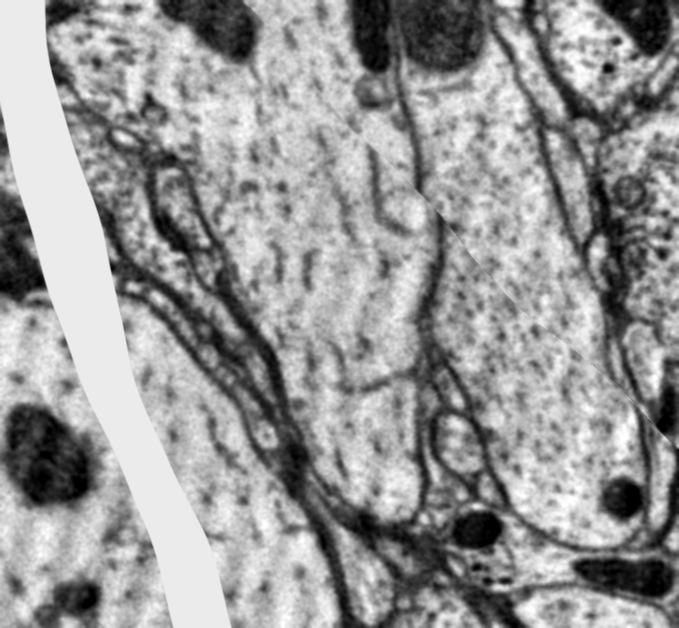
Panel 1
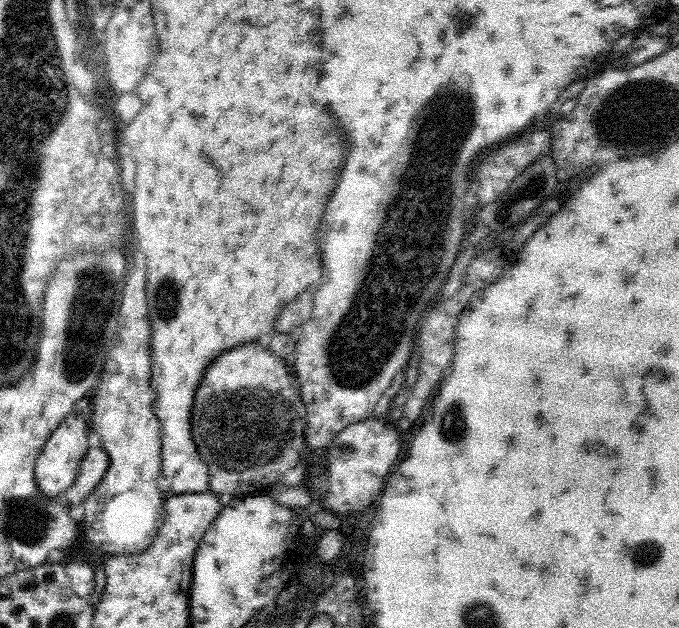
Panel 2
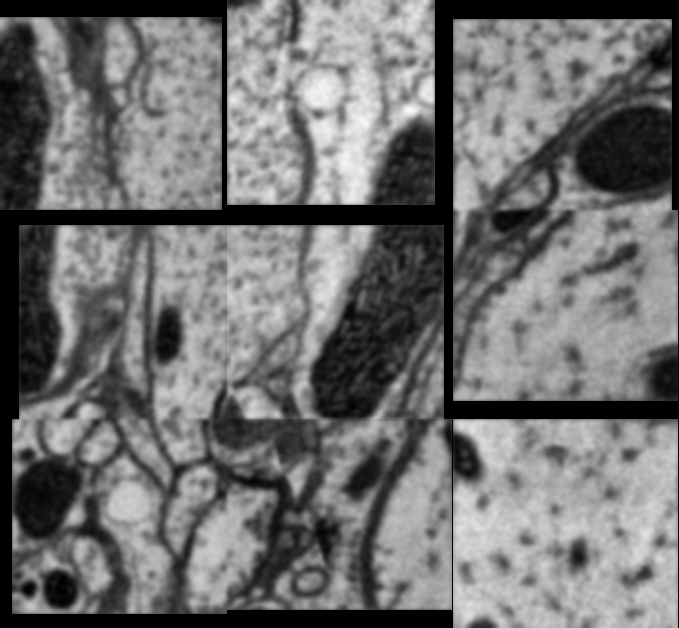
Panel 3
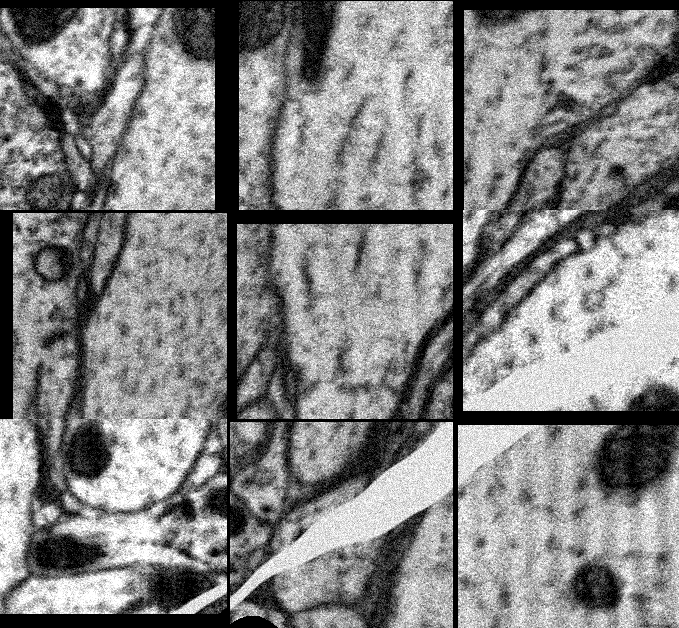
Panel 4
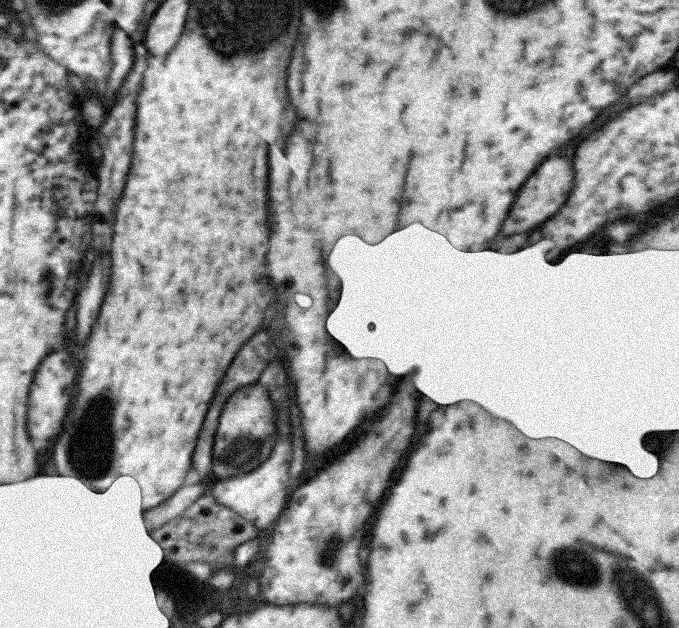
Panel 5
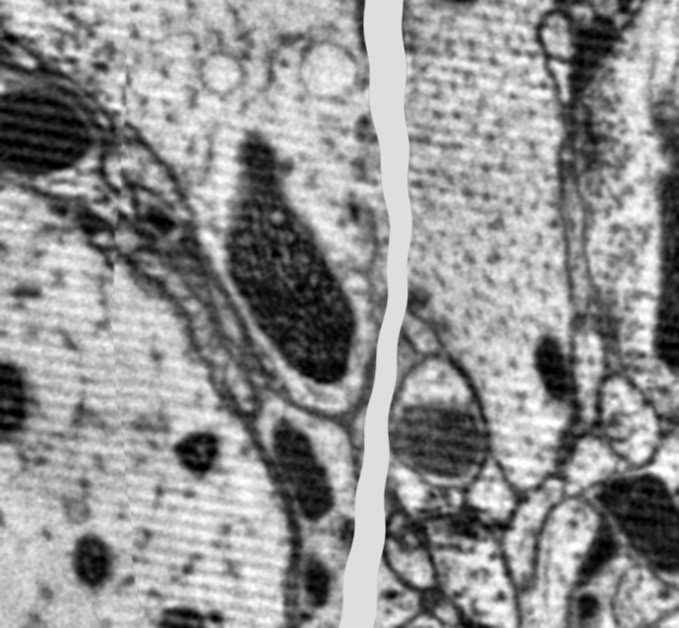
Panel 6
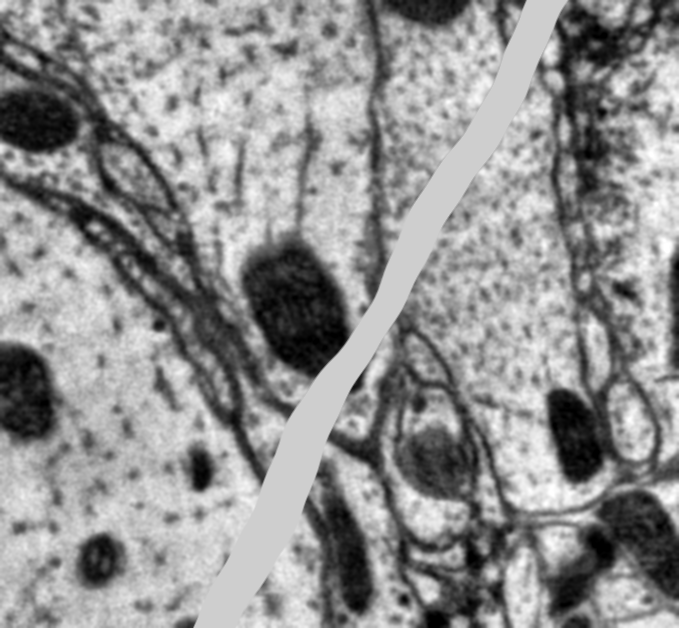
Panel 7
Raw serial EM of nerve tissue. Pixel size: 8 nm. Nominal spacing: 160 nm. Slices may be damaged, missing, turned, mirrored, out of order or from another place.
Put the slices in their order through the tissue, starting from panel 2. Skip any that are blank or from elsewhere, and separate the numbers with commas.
2, 3, 6, 7, 5, 4, 1

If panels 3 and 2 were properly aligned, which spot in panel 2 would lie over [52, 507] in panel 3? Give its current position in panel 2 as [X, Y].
[45, 536]

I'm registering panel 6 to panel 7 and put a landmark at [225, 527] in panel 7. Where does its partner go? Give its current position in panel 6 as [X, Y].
[226, 526]

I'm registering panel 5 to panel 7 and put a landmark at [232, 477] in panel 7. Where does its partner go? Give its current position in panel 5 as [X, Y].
[419, 480]

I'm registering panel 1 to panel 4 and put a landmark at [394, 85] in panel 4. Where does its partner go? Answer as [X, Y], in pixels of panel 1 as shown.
[315, 107]

